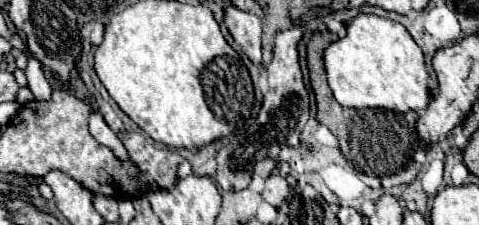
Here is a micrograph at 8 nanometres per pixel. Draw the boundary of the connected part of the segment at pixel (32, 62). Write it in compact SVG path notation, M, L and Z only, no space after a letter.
M29 56L29 64L25 68L25 76L29 80L29 90L33 92L35 100L49 100L51 96L51 84L41 68L41 62L35 56Z

